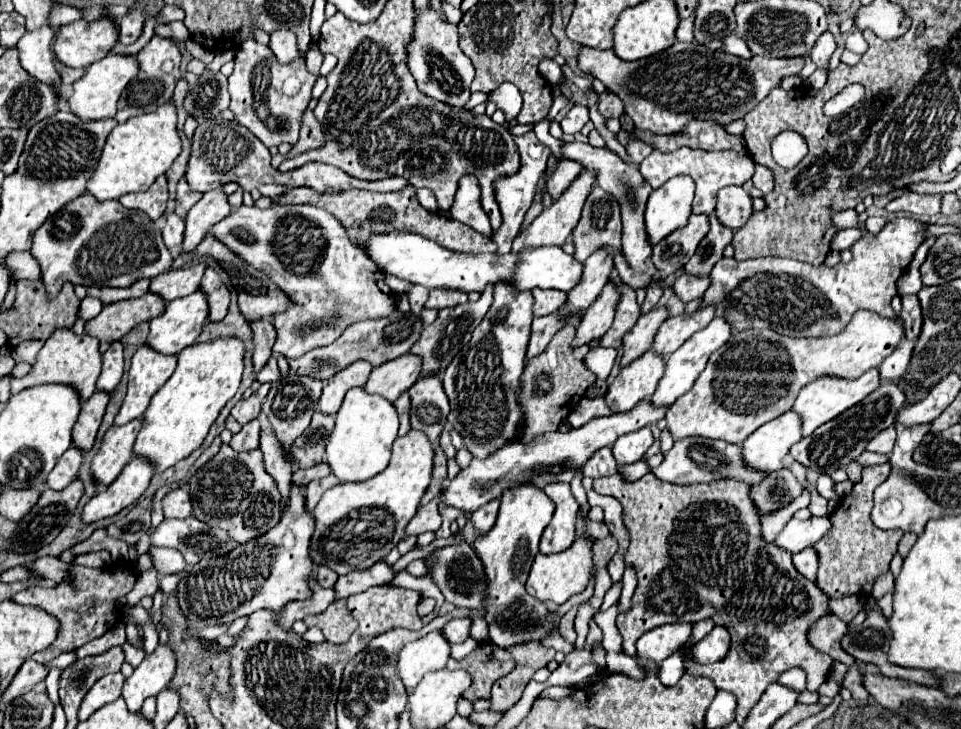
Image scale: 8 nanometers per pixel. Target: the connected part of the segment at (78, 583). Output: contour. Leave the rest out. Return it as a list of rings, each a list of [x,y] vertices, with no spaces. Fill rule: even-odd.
[[[73,564],[71,584],[57,584],[55,588],[33,586],[15,594],[13,602],[41,608],[59,620],[59,632],[55,642],[45,652],[35,654],[33,658],[39,664],[45,664],[63,652],[75,652],[83,644],[103,636],[121,618],[121,612],[115,606],[115,598],[121,598],[127,592],[131,592],[133,584],[135,584],[135,574],[127,566],[117,566],[111,570],[111,568],[85,568],[85,566]]]

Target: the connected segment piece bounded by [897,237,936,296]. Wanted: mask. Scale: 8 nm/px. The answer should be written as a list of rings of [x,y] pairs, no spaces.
[[[933,237],[927,238],[927,240],[919,246],[915,258],[913,258],[911,264],[905,268],[905,272],[901,274],[901,278],[897,280],[899,296],[903,296],[903,294],[917,294],[917,292],[923,288],[923,284],[921,284],[921,274],[919,274],[919,266],[923,264],[923,260],[925,260],[925,256],[927,256],[927,250],[931,248],[935,240]]]

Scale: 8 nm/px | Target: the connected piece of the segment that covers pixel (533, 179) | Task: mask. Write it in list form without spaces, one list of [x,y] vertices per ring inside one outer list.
[[[527,132],[523,136],[517,136],[515,144],[517,144],[519,156],[521,156],[521,168],[519,168],[519,172],[515,176],[501,176],[501,178],[495,180],[495,200],[497,200],[499,210],[503,214],[501,228],[491,234],[491,238],[499,244],[497,254],[507,254],[511,250],[513,238],[519,234],[523,218],[525,218],[527,210],[531,208],[531,202],[533,202],[533,196],[535,196],[535,184],[537,184],[539,176],[543,174],[543,170],[547,168],[547,158],[551,156],[551,150],[537,140],[535,132]]]

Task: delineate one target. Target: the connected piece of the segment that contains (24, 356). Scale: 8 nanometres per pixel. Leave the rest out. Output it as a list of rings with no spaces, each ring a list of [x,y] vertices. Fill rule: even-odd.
[[[27,340],[23,344],[19,344],[19,348],[13,348],[11,350],[11,356],[15,362],[29,362],[29,364],[35,364],[35,356],[37,352],[41,350],[43,342],[41,340]]]

